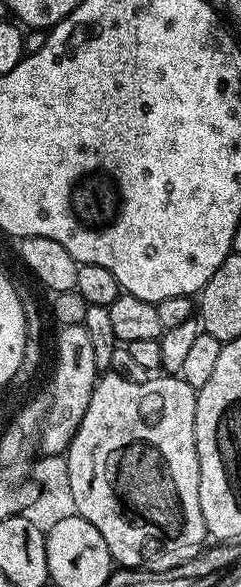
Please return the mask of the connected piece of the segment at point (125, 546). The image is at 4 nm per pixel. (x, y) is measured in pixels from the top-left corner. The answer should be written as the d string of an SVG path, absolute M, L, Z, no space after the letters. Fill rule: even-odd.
M118 373L106 374L94 384L84 421L80 421L80 429L76 429L64 452L77 514L96 525L100 537L104 537L104 545L108 545L111 560L125 569L139 568L164 551L197 550L207 542L208 534L204 513L200 513L200 465L194 432L198 400L195 388L189 387L180 377L168 374L149 377L142 384Z

